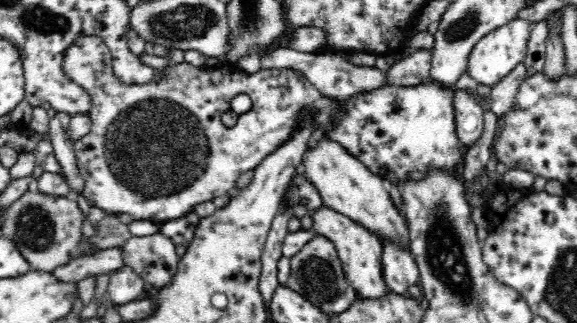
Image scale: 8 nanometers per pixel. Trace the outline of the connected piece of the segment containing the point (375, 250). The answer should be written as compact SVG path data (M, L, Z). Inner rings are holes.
M322 206L313 211L313 219L313 229L316 234L329 238L335 244L346 281L352 286L359 299L382 300L386 298L390 294L390 288L386 287L383 277L383 244L380 239L374 233L370 233L366 227L362 227L330 207Z

